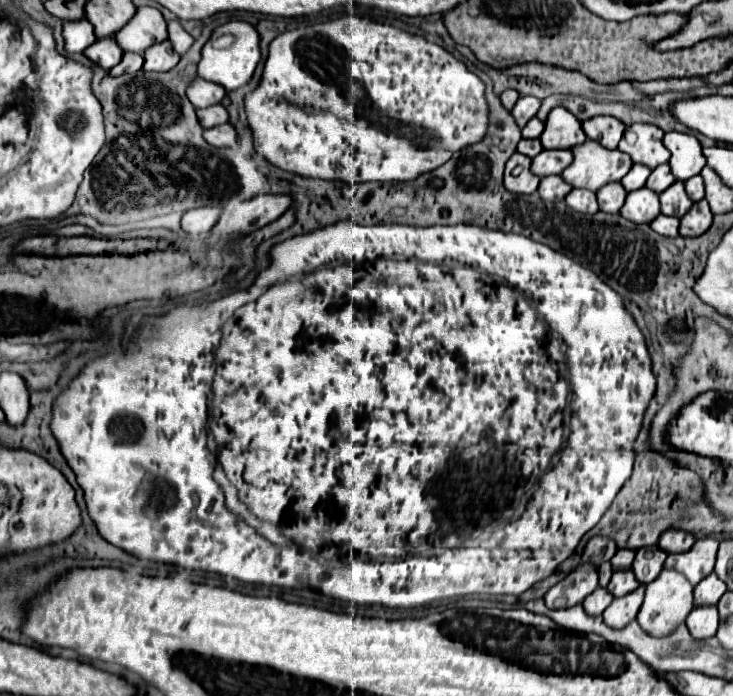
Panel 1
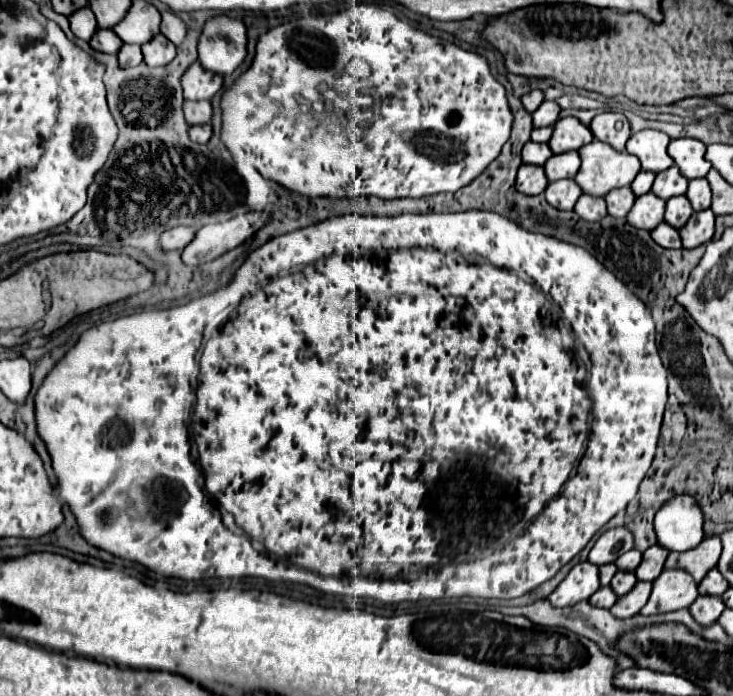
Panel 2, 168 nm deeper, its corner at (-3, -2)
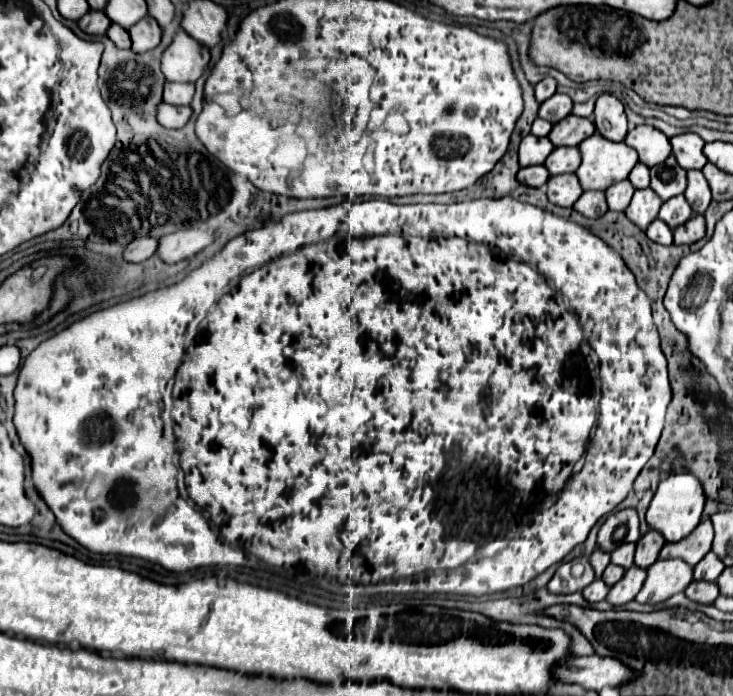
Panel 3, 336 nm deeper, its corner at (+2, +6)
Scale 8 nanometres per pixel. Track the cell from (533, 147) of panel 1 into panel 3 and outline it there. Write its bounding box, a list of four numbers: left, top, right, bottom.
[518,134,554,166]

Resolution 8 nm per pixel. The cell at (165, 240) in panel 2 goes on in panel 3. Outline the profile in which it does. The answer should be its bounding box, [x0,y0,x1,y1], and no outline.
[124,236,158,262]

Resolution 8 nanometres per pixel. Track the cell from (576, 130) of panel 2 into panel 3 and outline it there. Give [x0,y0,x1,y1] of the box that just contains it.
[548,116,594,146]

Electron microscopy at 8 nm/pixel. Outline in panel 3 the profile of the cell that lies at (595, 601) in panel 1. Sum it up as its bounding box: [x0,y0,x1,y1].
[582,580,610,604]

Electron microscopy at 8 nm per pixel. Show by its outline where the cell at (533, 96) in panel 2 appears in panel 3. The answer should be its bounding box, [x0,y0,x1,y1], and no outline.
[534,78,556,102]

